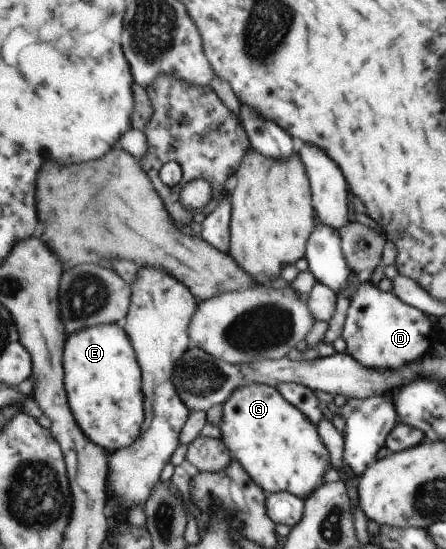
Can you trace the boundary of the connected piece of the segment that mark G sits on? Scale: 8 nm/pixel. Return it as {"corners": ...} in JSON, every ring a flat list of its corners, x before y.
{"corners":[[248,383,232,391,222,403,220,437,231,459,238,461,251,479,266,494,286,492,305,499,322,485,322,473,328,465,328,451,312,425,276,388]]}

